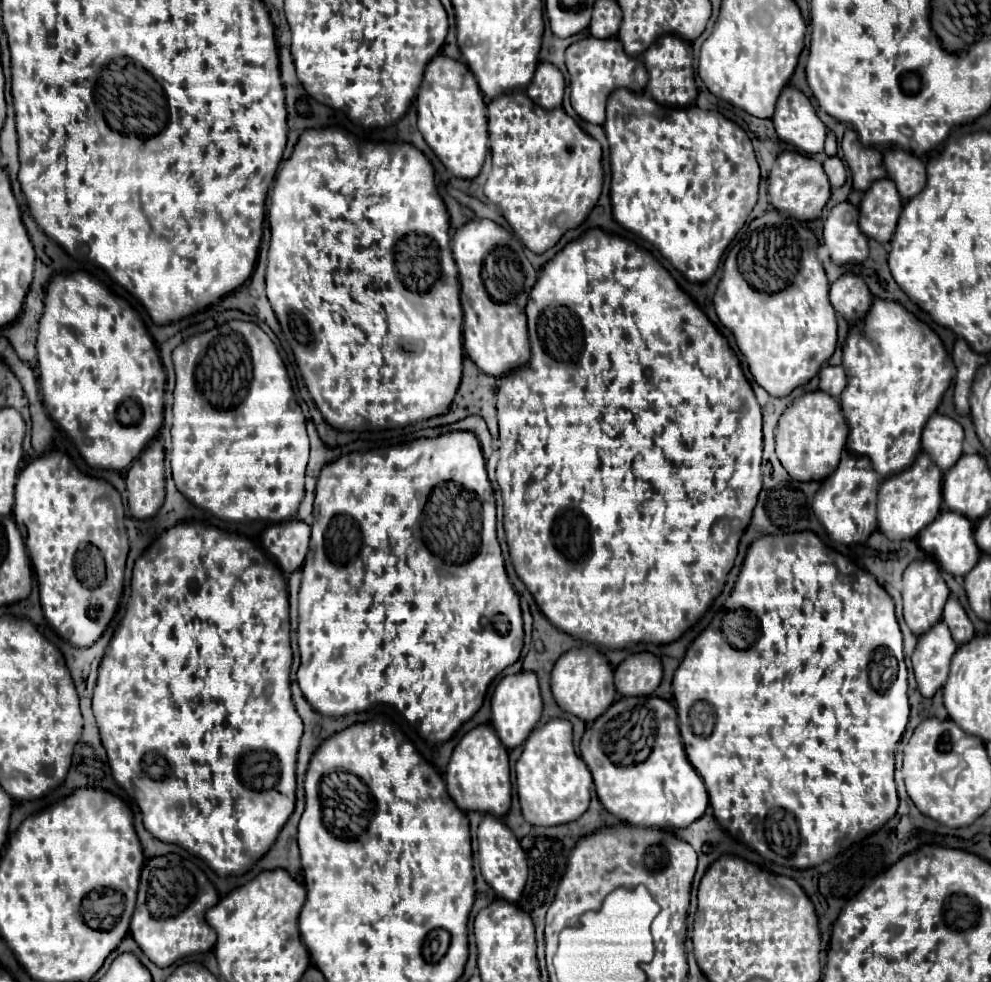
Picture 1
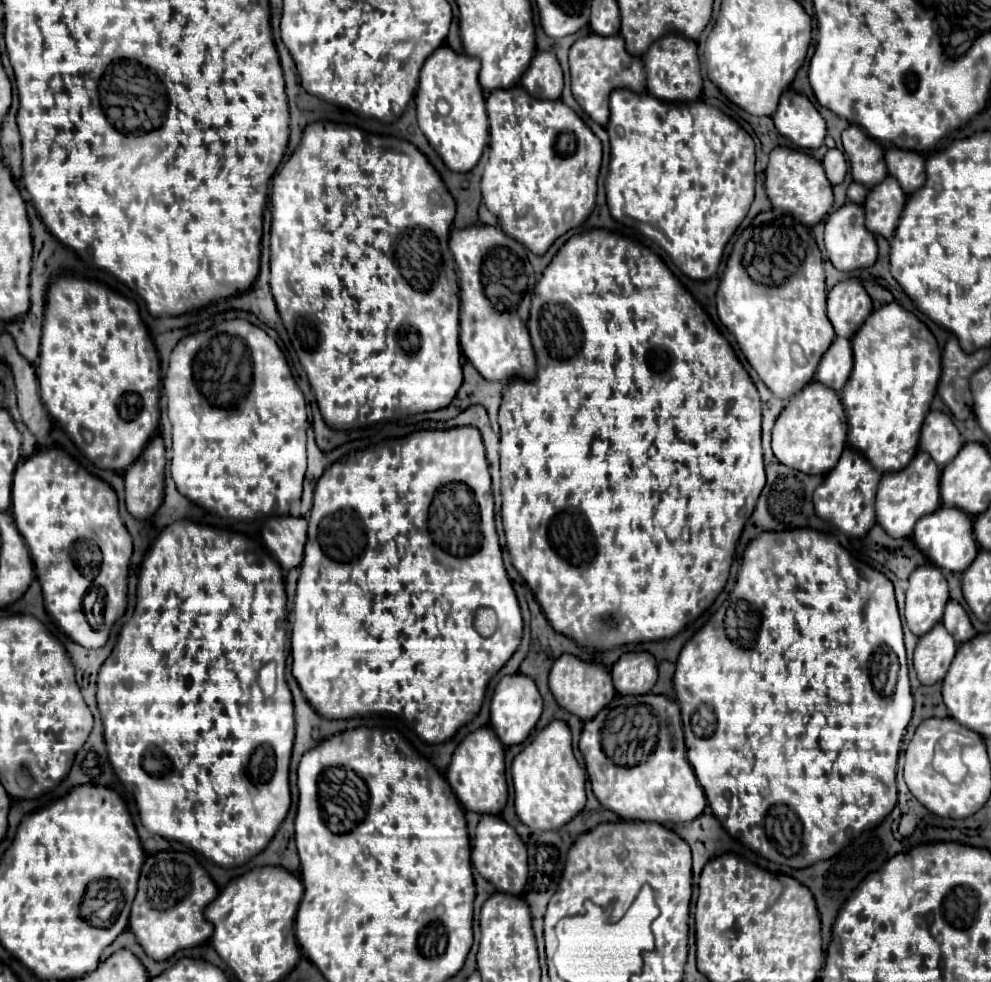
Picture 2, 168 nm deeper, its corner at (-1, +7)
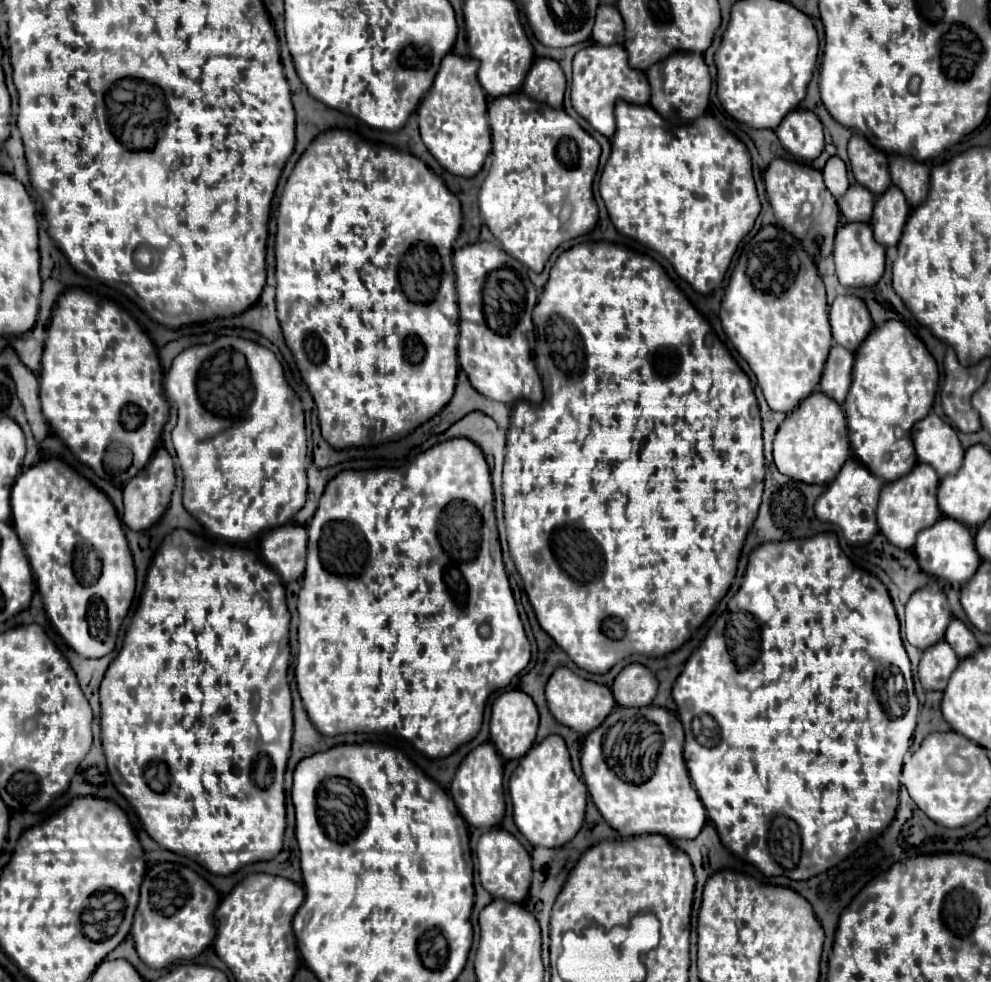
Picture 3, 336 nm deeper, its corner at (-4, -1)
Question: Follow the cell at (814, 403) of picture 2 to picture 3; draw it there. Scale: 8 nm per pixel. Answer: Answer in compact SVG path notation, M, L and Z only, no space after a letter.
M813 392L779 426L773 442L775 466L781 474L807 484L829 484L849 456L847 420L841 406L823 392Z

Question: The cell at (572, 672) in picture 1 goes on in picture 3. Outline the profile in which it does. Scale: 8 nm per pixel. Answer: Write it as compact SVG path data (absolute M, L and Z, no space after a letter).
M565 666L557 668L551 674L545 694L547 694L549 710L555 716L555 720L565 724L565 726L569 726L569 728L573 728L581 736L585 736L591 730L595 730L609 716L609 712L615 706L615 698L611 696L611 690L607 686L591 682L591 680L585 680L585 678L577 676L575 672L571 672Z

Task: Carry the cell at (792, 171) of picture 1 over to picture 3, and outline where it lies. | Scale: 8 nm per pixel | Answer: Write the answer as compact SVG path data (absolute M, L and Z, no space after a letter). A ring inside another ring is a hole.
M775 158L765 172L765 188L767 188L767 198L773 206L773 214L775 214L777 224L783 230L791 232L795 238L799 238L803 248L815 260L823 258L823 256L829 256L831 250L833 250L833 236L835 236L835 230L837 230L839 206L837 206L835 198L827 192L821 172L815 170L809 164ZM805 202L811 204L811 214L801 218L801 208L803 208Z

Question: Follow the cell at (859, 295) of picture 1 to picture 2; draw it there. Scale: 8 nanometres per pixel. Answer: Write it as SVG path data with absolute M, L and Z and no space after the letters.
M856 280L838 282L828 292L828 320L842 338L852 338L872 312L872 300Z

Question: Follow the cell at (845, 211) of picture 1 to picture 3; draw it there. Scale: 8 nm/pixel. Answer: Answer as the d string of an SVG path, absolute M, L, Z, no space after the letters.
M849 222L841 226L835 234L835 248L833 248L833 260L837 268L837 278L843 286L873 286L879 282L885 270L885 248L875 242L873 230L865 222Z

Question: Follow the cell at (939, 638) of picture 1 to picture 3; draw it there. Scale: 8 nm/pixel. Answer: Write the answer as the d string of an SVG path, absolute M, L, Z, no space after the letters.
M939 640L939 644L933 644L931 648L923 650L921 662L919 662L919 680L921 686L929 690L945 690L951 672L957 668L959 658L955 656L953 648Z

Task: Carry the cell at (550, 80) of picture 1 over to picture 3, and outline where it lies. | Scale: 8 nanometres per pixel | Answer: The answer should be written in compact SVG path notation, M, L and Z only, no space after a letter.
M537 58L527 74L523 92L535 102L561 108L565 94L565 74L561 66L551 58Z

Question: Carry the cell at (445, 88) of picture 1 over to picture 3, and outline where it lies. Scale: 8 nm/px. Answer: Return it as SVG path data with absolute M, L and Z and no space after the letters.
M447 54L435 76L435 82L423 98L419 114L419 130L427 150L451 174L471 178L475 176L491 152L491 130L487 122L487 98L477 80L479 62Z

